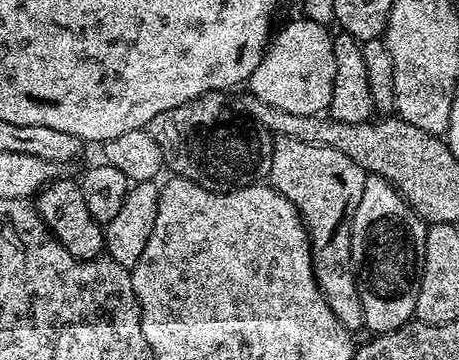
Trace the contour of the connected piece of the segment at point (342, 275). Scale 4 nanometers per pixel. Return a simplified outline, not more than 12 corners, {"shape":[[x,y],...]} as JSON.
{"shape":[[274,140],[270,186],[294,203],[333,317],[365,328],[351,216],[368,172]]}

